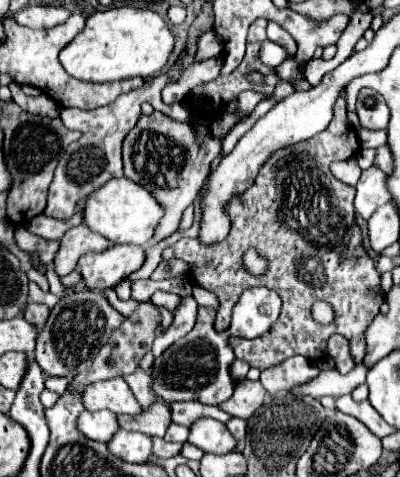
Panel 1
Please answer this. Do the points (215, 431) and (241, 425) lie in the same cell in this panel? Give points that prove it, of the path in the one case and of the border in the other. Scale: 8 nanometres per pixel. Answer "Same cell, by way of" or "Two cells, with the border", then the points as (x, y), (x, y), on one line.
Two cells, with the border (225, 423), (225, 425), (228, 427), (228, 430), (232, 433), (232, 436), (234, 436), (234, 438), (237, 438), (239, 441), (243, 442)

